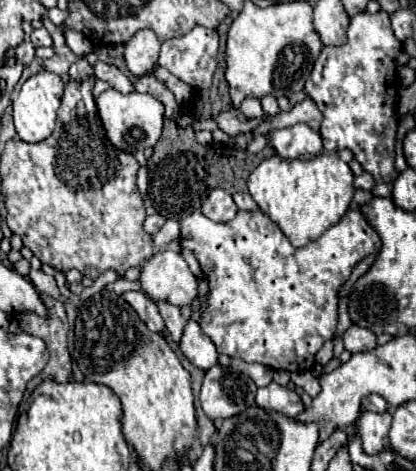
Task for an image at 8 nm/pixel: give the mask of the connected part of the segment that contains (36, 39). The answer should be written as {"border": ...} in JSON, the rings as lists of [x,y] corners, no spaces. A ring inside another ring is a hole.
{"border":[[[45,27],[33,29],[33,33],[31,33],[31,43],[33,43],[35,47],[51,47],[51,35],[47,33]]]}

